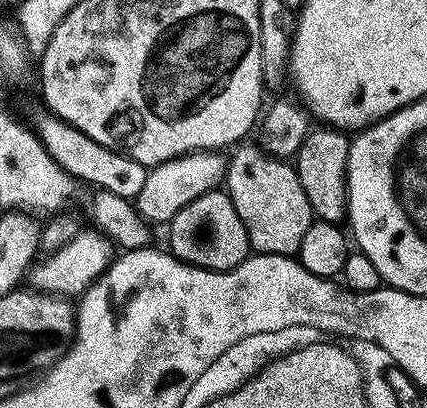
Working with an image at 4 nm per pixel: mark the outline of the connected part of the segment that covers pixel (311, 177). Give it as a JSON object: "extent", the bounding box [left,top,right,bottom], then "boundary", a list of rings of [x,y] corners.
{"extent":[292,126,351,222],"boundary":[[[318,126],[310,130],[292,160],[298,172],[300,186],[304,186],[304,194],[308,194],[310,209],[320,220],[338,222],[347,215],[346,199],[346,163],[350,153],[351,137],[345,131],[333,126]]]}

